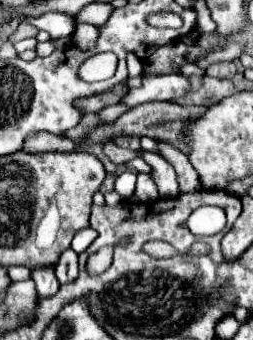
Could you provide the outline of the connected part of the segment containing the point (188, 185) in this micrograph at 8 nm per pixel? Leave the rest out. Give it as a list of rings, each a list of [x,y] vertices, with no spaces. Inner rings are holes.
[[[157,141],[157,151],[161,157],[165,157],[173,165],[173,169],[177,173],[177,181],[179,181],[179,193],[191,193],[201,187],[199,177],[183,151],[175,149],[173,145],[169,145],[165,141]]]

